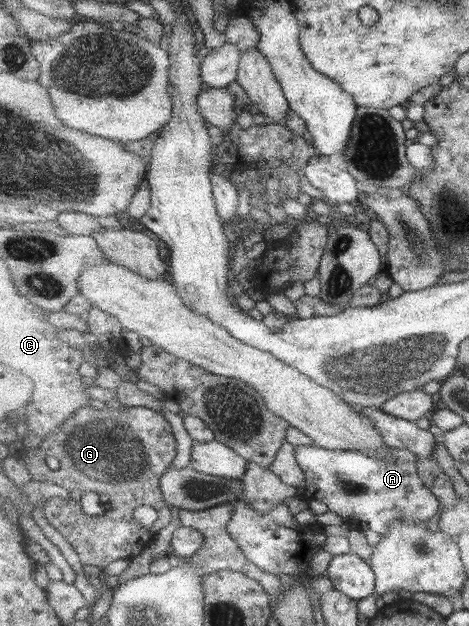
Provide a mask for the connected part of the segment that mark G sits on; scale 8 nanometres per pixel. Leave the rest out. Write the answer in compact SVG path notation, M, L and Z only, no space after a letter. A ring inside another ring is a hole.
M85 405L75 415L68 418L57 433L51 433L42 440L37 449L31 452L24 451L21 460L29 469L32 480L57 484L68 491L70 498L52 498L43 506L47 520L74 546L79 553L84 565L97 566L99 569L107 568L111 562L121 559L135 558L145 548L154 542L160 530L167 528L173 521L171 508L163 499L160 480L172 468L177 458L177 440L171 432L171 424L163 418L161 413L147 407L127 407L125 410L112 409L111 407L98 409ZM53 457L59 461L60 468L51 470L45 458ZM94 492L102 499L100 504L104 508L101 516L89 516L81 508L81 496ZM143 506L153 506L159 511L159 520L155 526L141 526L133 518L133 510Z

